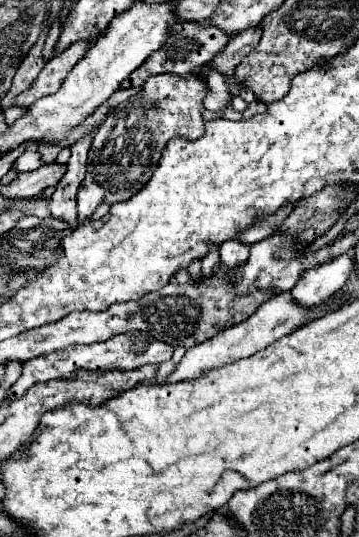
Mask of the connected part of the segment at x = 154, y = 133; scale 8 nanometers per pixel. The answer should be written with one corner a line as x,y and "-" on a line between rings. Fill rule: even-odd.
151,74
147,78
147,82
139,88
137,94
129,96
125,102
121,102
117,108
107,112
105,122
99,126
91,150
89,150
89,160
87,160
87,176
79,186
77,192
77,210
79,210
79,222
83,222
101,202
121,202
127,200
131,196
135,196
153,176
153,172
159,166
161,160
161,152
167,146
167,142
179,134
185,134
185,138
195,140
197,138
197,130
203,130
203,118
201,112
205,110
203,100
209,92
209,86
205,82
203,76
199,74
187,74
187,76
179,76
179,74

